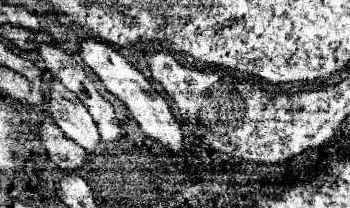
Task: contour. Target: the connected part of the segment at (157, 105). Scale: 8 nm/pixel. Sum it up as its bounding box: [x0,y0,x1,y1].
[79,37,183,151]

